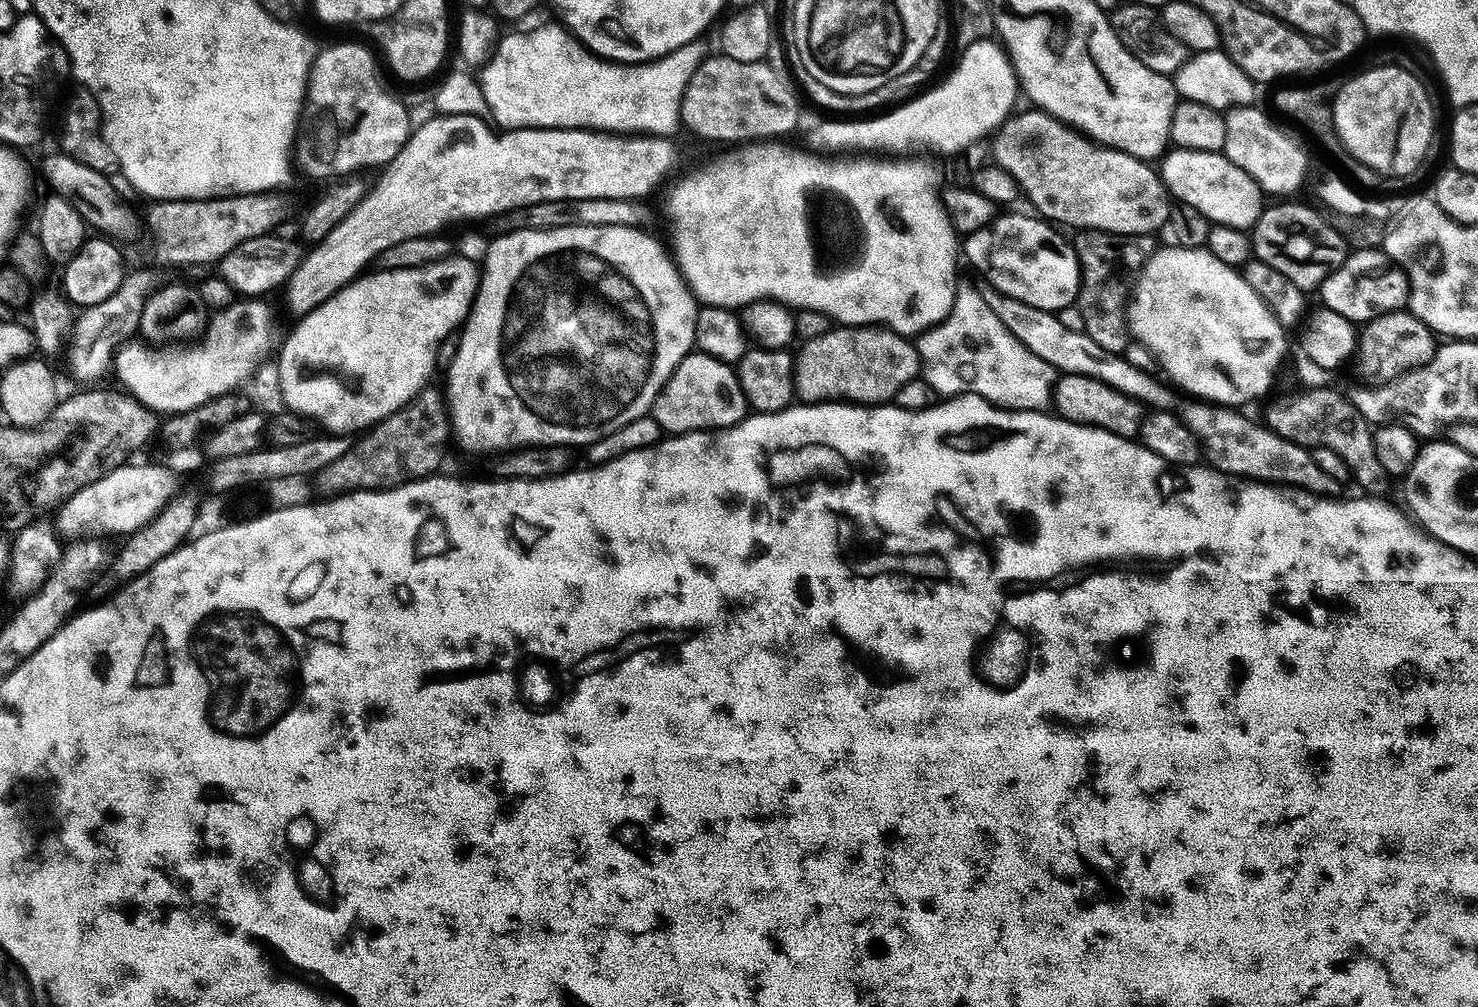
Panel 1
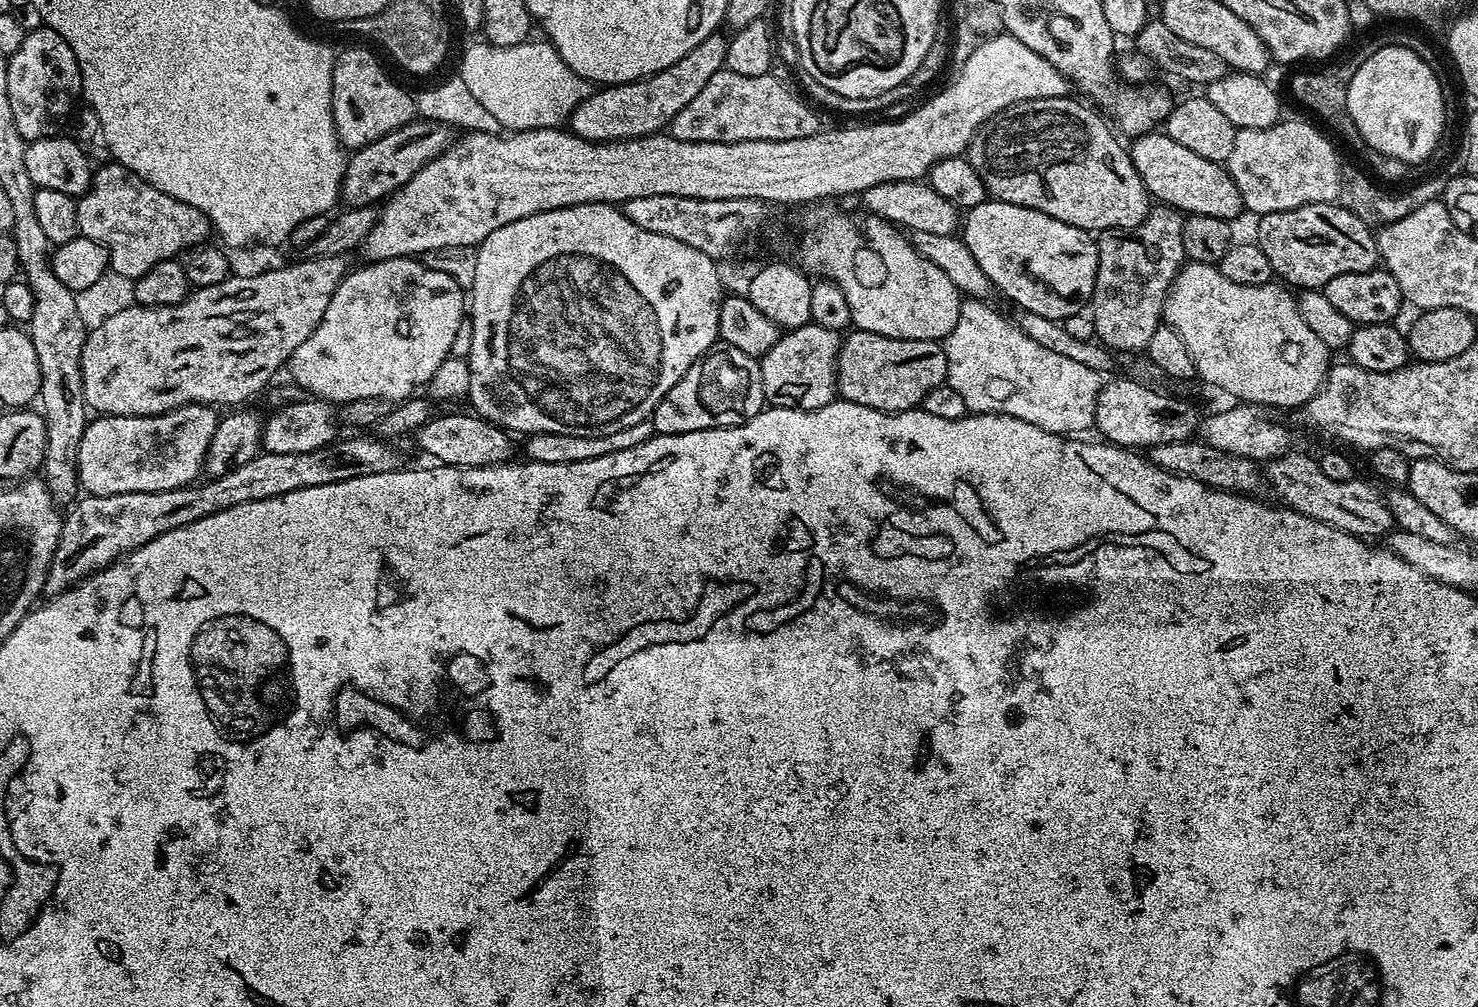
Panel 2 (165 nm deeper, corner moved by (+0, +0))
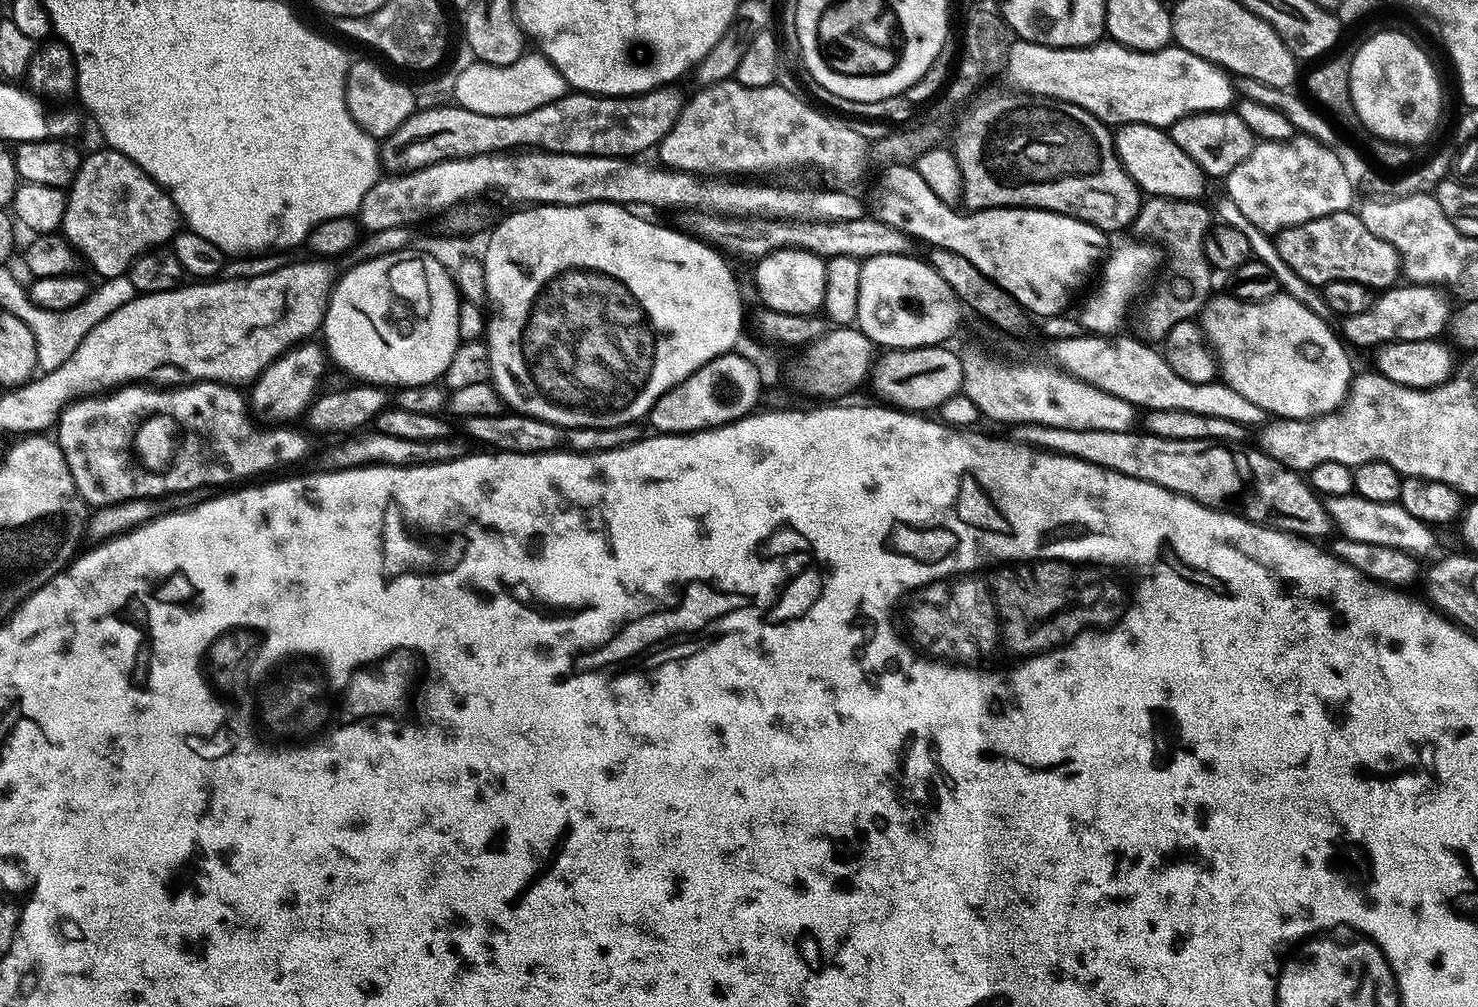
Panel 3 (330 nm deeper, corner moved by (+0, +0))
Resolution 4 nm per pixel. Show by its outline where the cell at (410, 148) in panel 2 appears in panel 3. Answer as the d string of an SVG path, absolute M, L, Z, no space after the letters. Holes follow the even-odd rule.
M665 86L651 88L639 96L595 96L593 92L565 94L538 110L530 110L517 116L487 116L474 114L459 106L452 108L424 108L412 113L398 130L394 130L382 140L382 164L389 173L413 172L443 160L460 160L463 156L487 156L493 152L511 153L513 150L539 150L542 152L561 152L567 156L614 156L617 158L636 158L647 148L655 149L677 118L684 105L684 96Z

